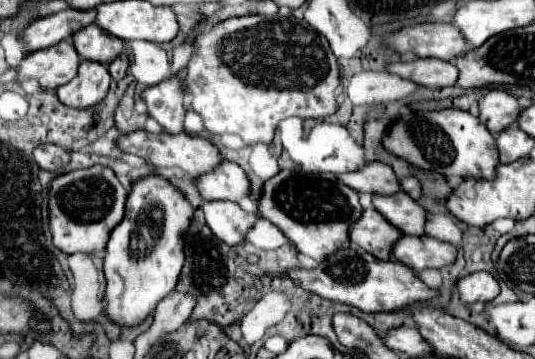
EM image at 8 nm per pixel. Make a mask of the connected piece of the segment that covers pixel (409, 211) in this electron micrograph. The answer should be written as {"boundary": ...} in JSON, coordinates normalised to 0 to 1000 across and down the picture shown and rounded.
{"boundary":[[[748,532],[736,543],[699,543],[699,577],[755,655],[793,655],[793,621],[800,593],[763,538]]]}

